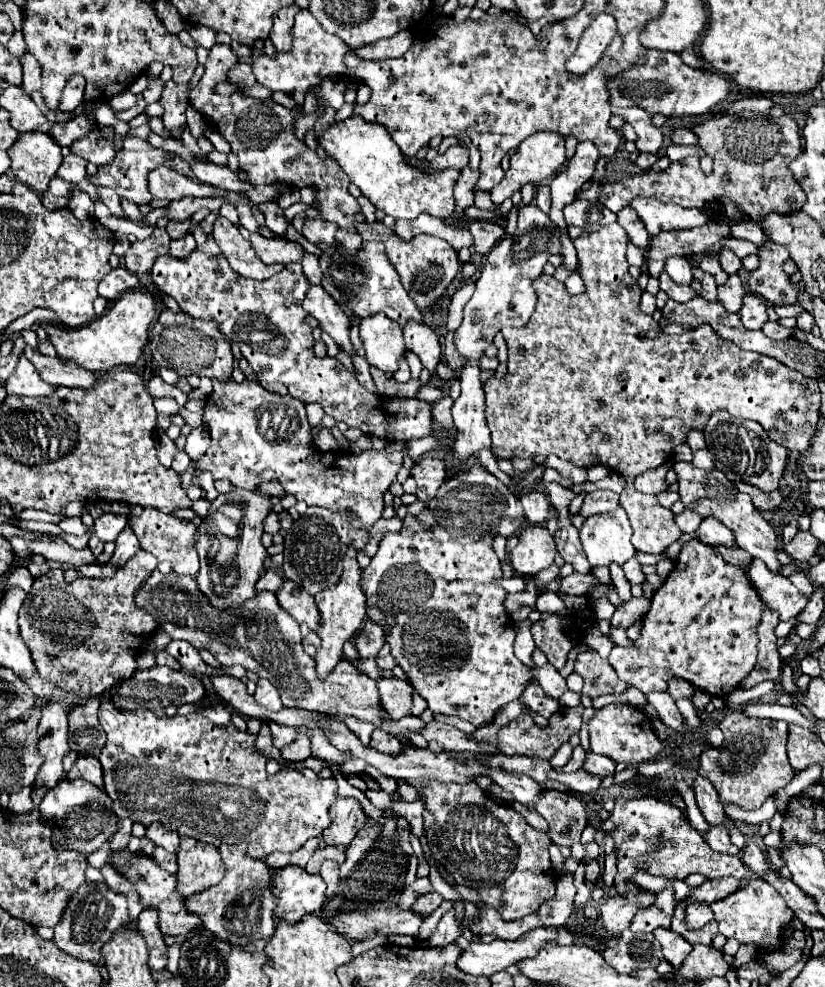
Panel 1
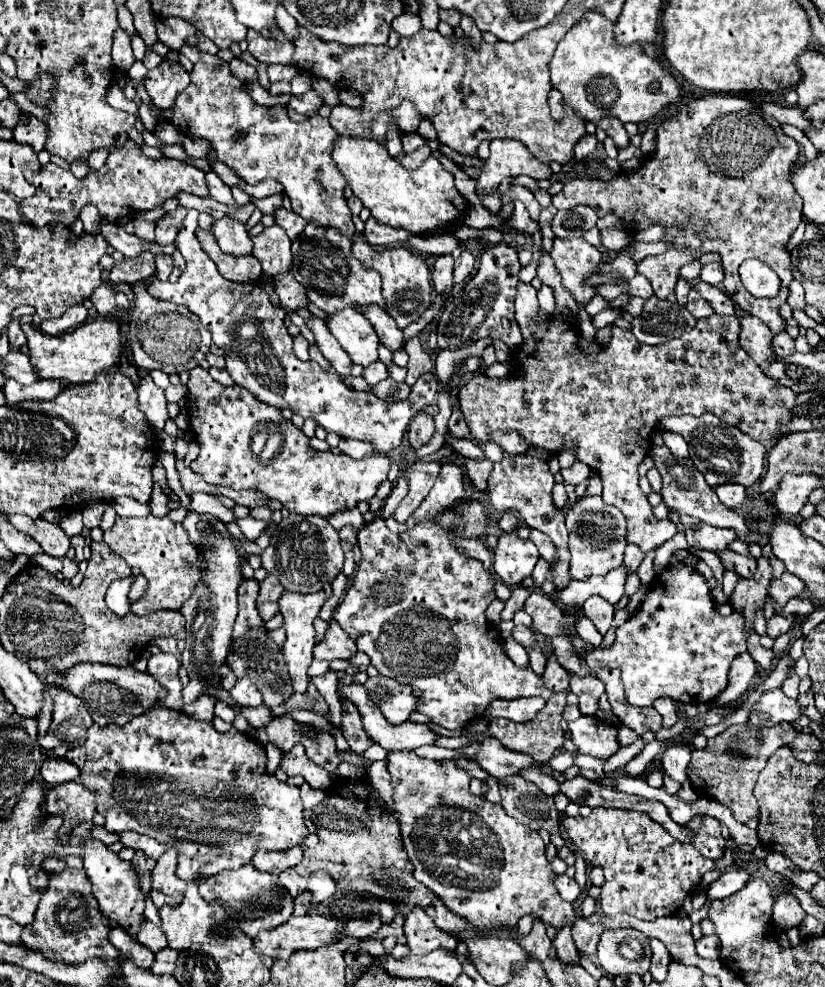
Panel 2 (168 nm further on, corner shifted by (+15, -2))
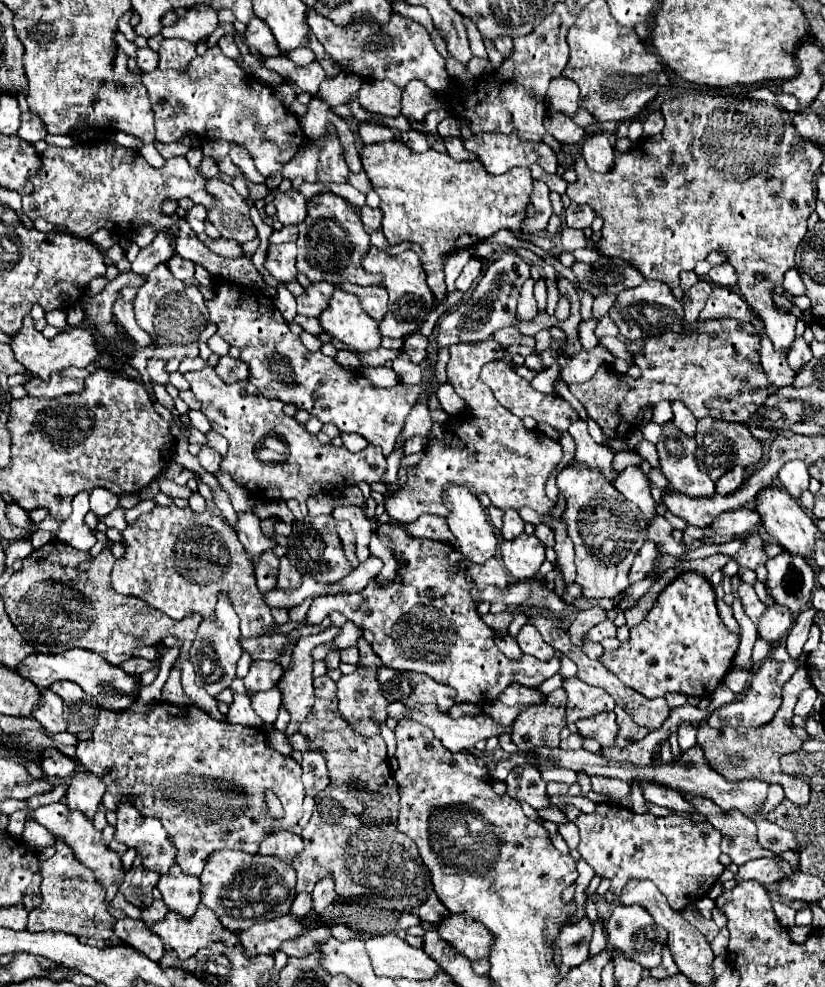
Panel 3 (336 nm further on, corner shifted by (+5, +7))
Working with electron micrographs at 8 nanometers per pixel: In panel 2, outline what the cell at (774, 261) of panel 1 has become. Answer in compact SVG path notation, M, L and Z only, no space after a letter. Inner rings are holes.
M708 95L704 99L694 99L682 107L682 111L666 121L662 121L656 129L656 153L648 155L638 171L632 173L618 173L612 181L592 181L592 179L572 179L564 185L564 189L552 197L552 205L558 209L570 209L576 205L588 205L598 215L616 213L626 229L638 231L646 229L652 223L660 223L666 227L666 239L678 245L676 249L646 257L638 263L638 273L650 279L656 297L666 299L670 293L674 293L674 285L678 279L678 269L692 261L696 255L718 251L722 255L722 267L724 267L724 289L730 295L730 299L746 313L756 315L762 319L772 333L778 333L784 329L784 321L780 317L780 305L786 303L790 291L788 285L792 281L790 271L790 253L786 251L786 243L796 231L798 223L802 221L802 199L796 193L792 181L790 181L790 169L798 159L798 143L782 133L780 123L764 115L754 103L738 99L738 97L720 97L720 95ZM756 257L762 263L766 263L770 269L774 269L782 281L782 289L778 297L772 299L758 299L750 295L738 275L738 267L742 261Z

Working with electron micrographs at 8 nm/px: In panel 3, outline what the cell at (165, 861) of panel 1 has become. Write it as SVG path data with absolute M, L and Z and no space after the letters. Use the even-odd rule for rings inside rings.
M140 858L134 860L134 866L132 870L126 874L126 880L122 882L122 888L120 892L124 894L124 898L134 904L136 908L148 908L152 902L154 902L154 896L152 896L152 890L156 886L160 876L156 876L156 872L150 872L150 870L144 870L142 864L140 864Z

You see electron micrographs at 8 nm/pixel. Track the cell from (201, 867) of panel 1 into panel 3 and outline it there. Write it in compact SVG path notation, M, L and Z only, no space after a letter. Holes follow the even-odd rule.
M178 866L170 874L160 876L158 890L162 900L172 912L178 912L184 918L194 916L200 904L200 880L198 876L184 874Z

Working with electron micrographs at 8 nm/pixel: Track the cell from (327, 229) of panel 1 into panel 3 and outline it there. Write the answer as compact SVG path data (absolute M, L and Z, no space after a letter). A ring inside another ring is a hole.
M298 190L276 192L274 196L276 218L282 224L300 224L306 218L306 198Z

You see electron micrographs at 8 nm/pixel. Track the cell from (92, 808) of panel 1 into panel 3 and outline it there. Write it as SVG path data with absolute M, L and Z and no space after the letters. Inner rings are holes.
M76 772L70 780L66 806L72 810L80 810L88 820L94 818L98 804L102 802L106 786L92 772Z

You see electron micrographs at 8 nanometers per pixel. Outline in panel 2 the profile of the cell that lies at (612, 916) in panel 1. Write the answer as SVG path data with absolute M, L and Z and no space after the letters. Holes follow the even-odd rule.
M586 919L576 921L576 925L572 927L572 937L574 937L574 943L576 943L578 951L584 953L584 955L594 955L596 945L600 941L600 933L604 929L606 927L602 923L588 923Z

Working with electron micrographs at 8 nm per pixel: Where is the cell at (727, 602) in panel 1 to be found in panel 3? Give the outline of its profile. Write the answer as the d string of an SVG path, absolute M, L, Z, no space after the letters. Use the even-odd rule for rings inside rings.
M682 572L660 592L646 618L630 630L630 640L618 650L604 652L600 662L646 698L668 692L702 698L714 694L730 670L736 650L738 636L730 634L720 620L710 582L698 572Z

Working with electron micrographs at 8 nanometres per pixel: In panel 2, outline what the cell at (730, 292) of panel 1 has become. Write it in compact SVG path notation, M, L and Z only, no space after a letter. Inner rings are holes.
M690 291L690 293L688 293L686 309L688 309L696 319L702 319L702 317L714 315L714 313L712 313L712 305L708 305L708 301L704 301L696 291Z

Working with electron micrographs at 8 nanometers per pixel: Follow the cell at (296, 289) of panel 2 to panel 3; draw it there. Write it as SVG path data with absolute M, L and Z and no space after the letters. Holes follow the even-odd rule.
M296 242L284 244L268 244L264 268L278 280L278 282L292 282L296 280Z

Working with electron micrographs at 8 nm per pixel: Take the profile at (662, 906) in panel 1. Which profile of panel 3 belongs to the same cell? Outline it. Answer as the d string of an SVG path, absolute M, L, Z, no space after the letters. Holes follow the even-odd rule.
M558 804L558 810L562 810L564 816L570 822L574 822L580 830L578 852L582 854L582 860L586 860L600 878L610 880L610 892L614 892L616 896L620 896L624 884L630 878L638 876L638 878L652 880L656 884L656 888L666 896L670 908L674 908L674 912L680 912L686 906L696 904L702 896L706 896L712 890L712 886L718 882L720 874L724 872L724 866L718 862L722 834L708 820L706 822L692 822L686 816L662 818L662 816L654 816L650 812L648 814L634 814L620 804L598 804L592 814L584 814L570 804L568 806Z

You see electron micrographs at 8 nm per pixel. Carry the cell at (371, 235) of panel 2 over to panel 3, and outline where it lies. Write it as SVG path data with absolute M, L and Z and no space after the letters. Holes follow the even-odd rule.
M364 204L360 208L360 220L362 220L362 224L364 224L364 228L366 228L368 234L372 234L372 232L376 232L376 230L382 228L382 212L378 208L372 210L370 206Z

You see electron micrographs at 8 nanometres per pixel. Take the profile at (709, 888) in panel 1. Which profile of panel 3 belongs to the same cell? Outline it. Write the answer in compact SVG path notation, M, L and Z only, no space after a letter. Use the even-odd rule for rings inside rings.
M760 858L760 860L750 860L746 864L740 866L736 880L758 880L760 884L772 886L776 882L780 882L786 874L780 868L782 858Z

